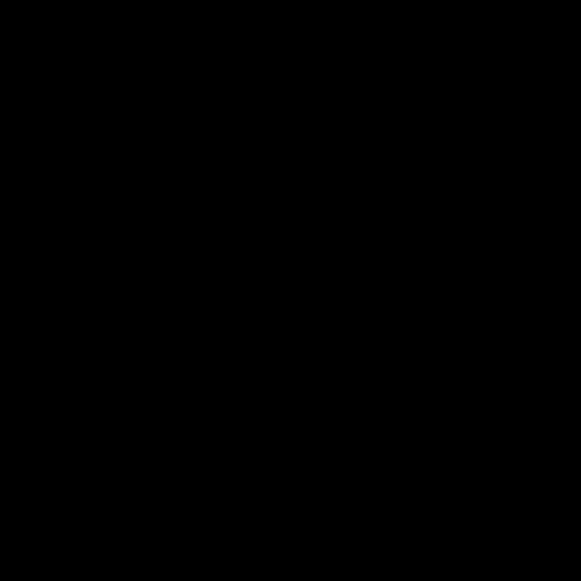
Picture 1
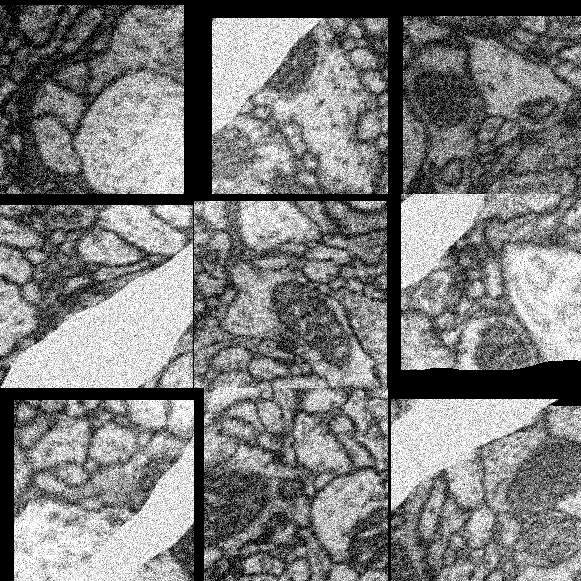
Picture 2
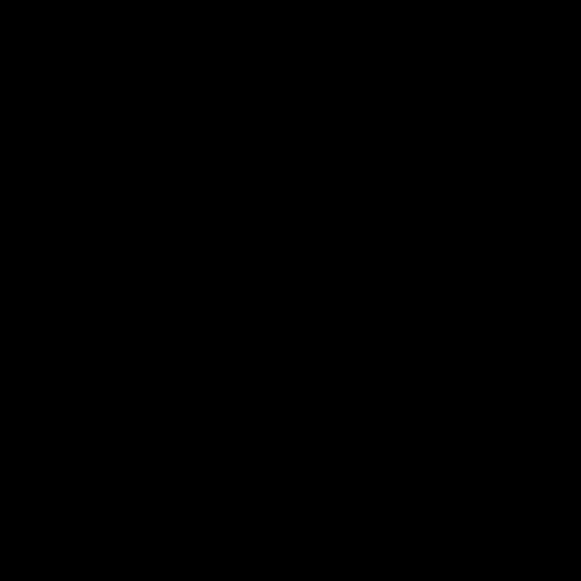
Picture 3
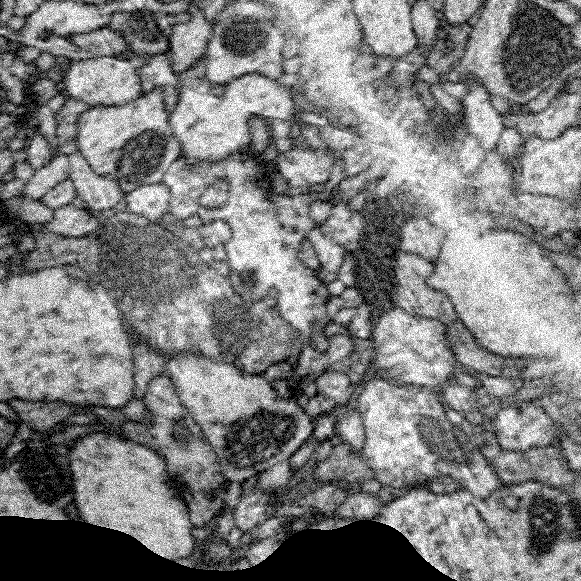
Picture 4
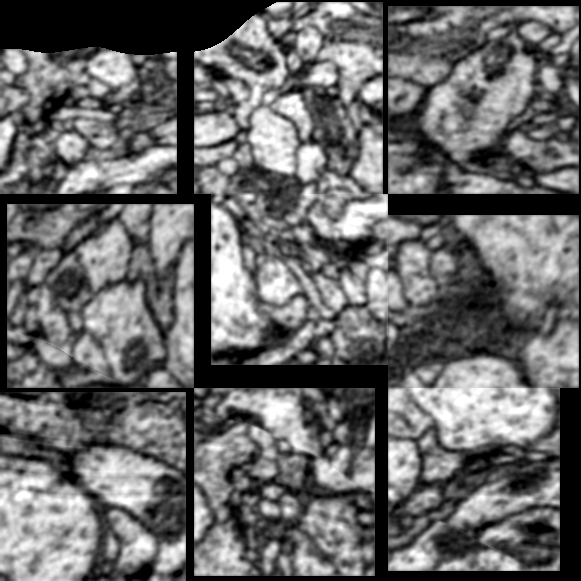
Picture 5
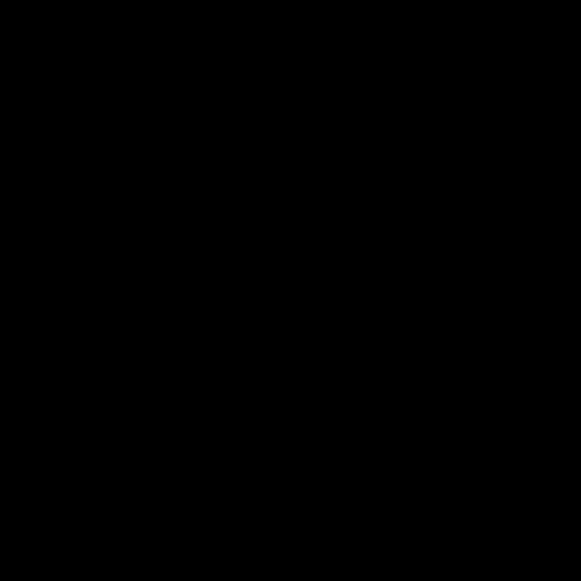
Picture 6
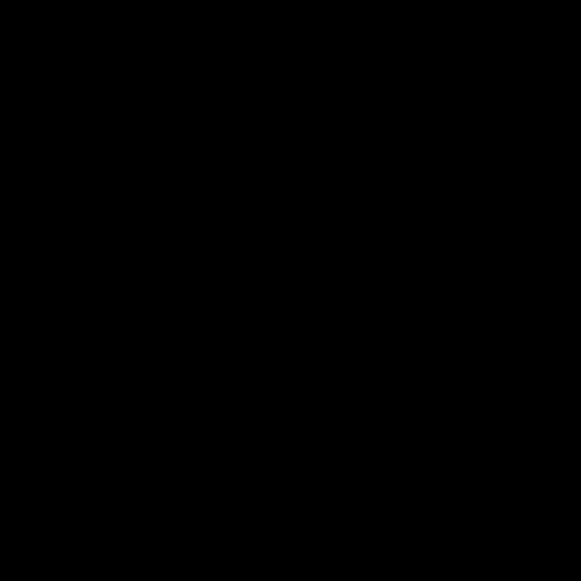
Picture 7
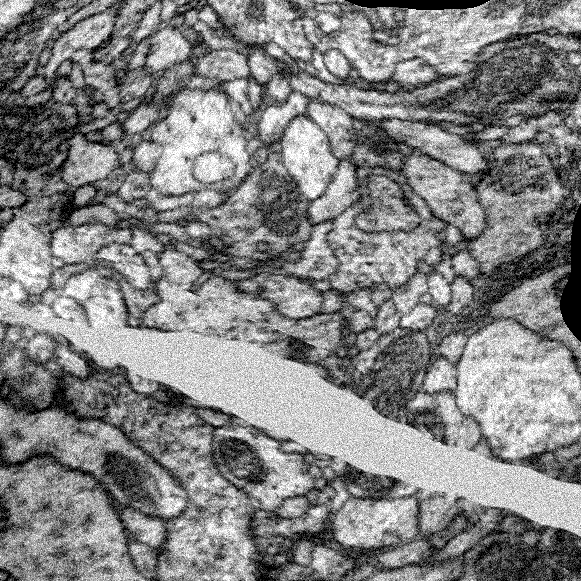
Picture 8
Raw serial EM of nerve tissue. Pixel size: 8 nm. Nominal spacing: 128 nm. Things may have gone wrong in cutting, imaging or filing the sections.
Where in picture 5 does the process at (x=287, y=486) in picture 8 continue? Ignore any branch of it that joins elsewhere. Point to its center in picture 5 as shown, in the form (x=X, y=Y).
(x=254, y=417)

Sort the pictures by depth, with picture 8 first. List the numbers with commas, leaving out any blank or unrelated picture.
8, 5, 4, 2

